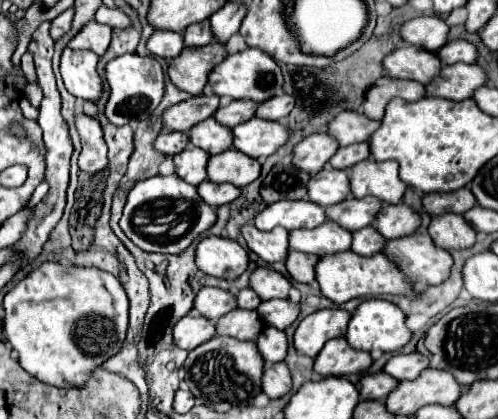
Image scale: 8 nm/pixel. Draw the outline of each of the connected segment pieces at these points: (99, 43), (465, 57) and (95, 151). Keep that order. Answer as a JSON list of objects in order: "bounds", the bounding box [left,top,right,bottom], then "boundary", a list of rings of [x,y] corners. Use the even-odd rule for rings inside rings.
[{"bounds":[69,20,111,56],"boundary":[[[91,20],[85,24],[85,28],[69,42],[69,48],[79,48],[79,50],[93,50],[97,56],[103,56],[105,50],[109,48],[111,42],[111,28],[105,24],[97,24]]]},{"bounds":[437,40,477,64],"boundary":[[[453,40],[449,44],[445,44],[437,56],[441,58],[441,64],[457,64],[457,62],[465,62],[465,64],[473,64],[477,62],[477,48],[471,42],[465,40]]]},{"bounds":[75,114,107,174],"boundary":[[[77,114],[75,118],[79,136],[81,136],[81,156],[79,156],[79,168],[87,174],[97,174],[107,168],[107,144],[103,140],[101,124],[85,114]]]}]

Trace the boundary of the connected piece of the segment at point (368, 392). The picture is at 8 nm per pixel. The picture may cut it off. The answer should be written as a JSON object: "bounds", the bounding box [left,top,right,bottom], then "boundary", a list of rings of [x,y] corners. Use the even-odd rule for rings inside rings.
{"bounds":[361,372,399,400],"boundary":[[[387,372],[365,374],[361,378],[361,398],[363,400],[385,400],[395,388],[399,380],[389,376]]]}

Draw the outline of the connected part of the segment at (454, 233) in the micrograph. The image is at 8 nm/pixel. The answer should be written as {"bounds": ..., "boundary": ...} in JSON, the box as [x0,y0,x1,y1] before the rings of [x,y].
{"bounds":[429,214,477,250],"boundary":[[[441,214],[435,216],[429,224],[429,236],[439,248],[445,250],[459,250],[471,248],[475,244],[477,232],[465,222],[459,214]]]}

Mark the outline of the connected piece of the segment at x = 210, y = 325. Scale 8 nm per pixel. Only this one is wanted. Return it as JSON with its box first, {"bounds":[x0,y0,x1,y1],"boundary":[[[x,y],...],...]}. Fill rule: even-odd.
{"bounds":[173,316,215,350],"boundary":[[[185,316],[173,328],[173,340],[183,350],[193,350],[215,334],[215,322],[205,316]]]}

